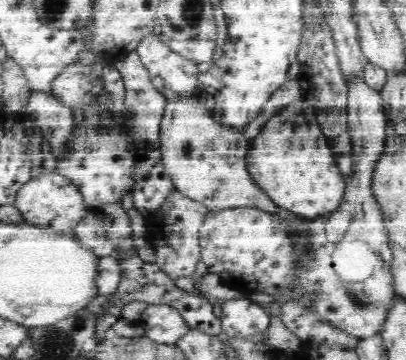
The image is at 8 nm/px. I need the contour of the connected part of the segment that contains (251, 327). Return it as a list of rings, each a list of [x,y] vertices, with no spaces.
[[[241,296],[226,299],[221,304],[221,326],[229,335],[252,335],[270,325],[271,314],[264,305]]]

